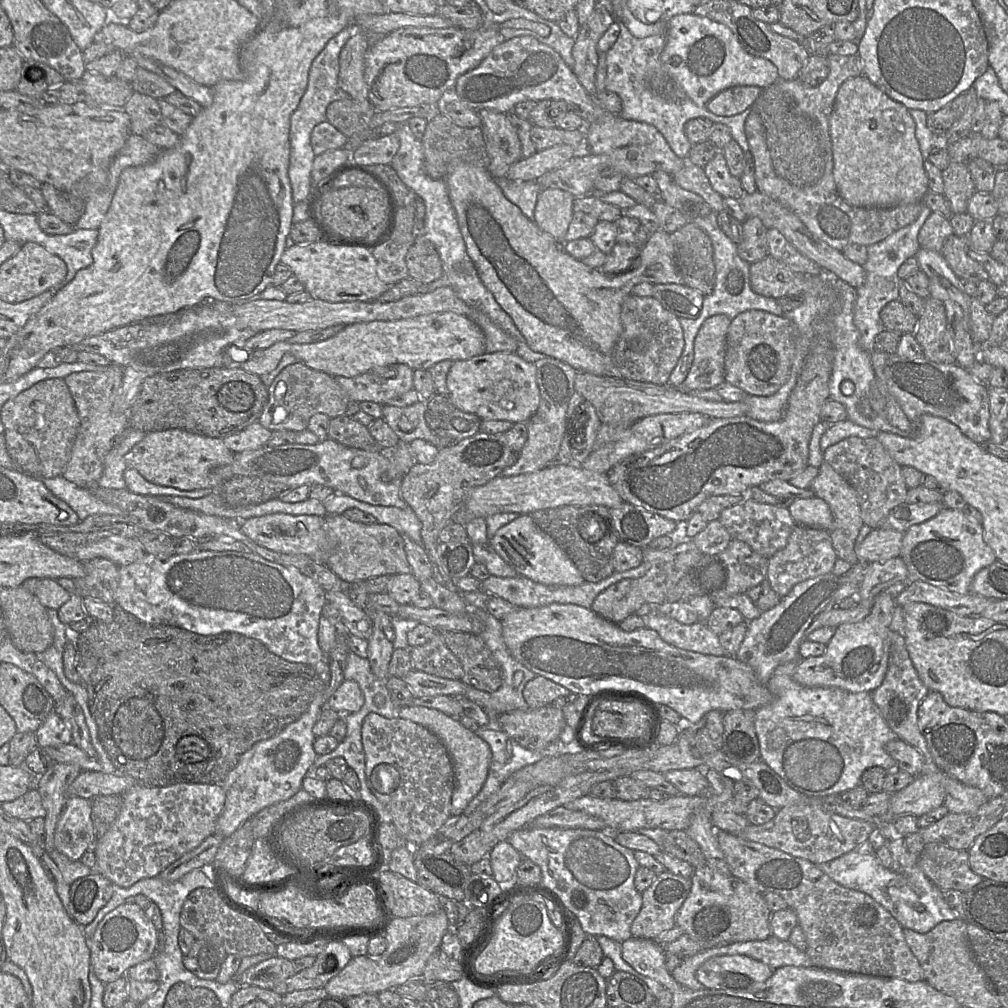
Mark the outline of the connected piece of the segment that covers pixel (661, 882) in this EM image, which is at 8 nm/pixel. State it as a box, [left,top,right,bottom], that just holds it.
[631,871,691,938]

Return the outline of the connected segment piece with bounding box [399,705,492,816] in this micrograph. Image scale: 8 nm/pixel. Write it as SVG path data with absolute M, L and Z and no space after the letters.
M407 705L399 709L399 717L422 725L436 735L445 746L454 771L455 787L451 796L451 815L461 815L469 802L480 792L492 759L490 746L475 732L465 728L458 720L443 712L418 705Z

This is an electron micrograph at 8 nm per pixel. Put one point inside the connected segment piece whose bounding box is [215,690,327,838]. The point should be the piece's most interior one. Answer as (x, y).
(272, 771)

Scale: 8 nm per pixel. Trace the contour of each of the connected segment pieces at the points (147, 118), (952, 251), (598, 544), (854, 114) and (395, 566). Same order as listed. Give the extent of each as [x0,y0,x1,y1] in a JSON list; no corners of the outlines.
[[123,92,162,136],[941,234,989,283],[530,505,620,582],[829,75,929,208],[325,514,411,585]]

